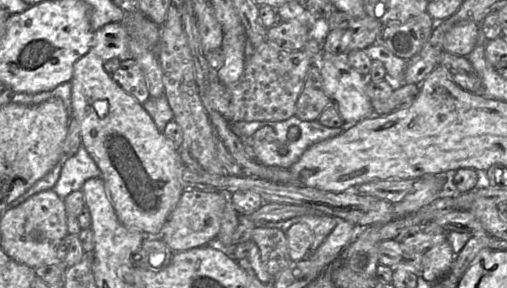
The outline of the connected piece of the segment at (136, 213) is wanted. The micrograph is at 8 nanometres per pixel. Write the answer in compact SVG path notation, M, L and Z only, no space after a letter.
M108 23L94 32L92 45L90 50L81 58L79 58L73 65L73 76L71 79L71 103L73 113L79 123L81 131L82 144L97 164L101 171L101 178L104 180L107 194L111 200L113 207L116 211L119 221L126 227L144 233L146 236L157 237L161 234L165 224L167 223L172 211L177 206L183 192L184 187L182 184L182 172L186 167L180 157L178 150L175 148L173 142L169 140L163 133L161 133L151 116L144 109L143 105L139 103L132 95L127 93L122 87L112 78L112 74L108 74L104 69L104 63L110 58L118 58L121 61L132 58L129 49L129 31L122 23Z

